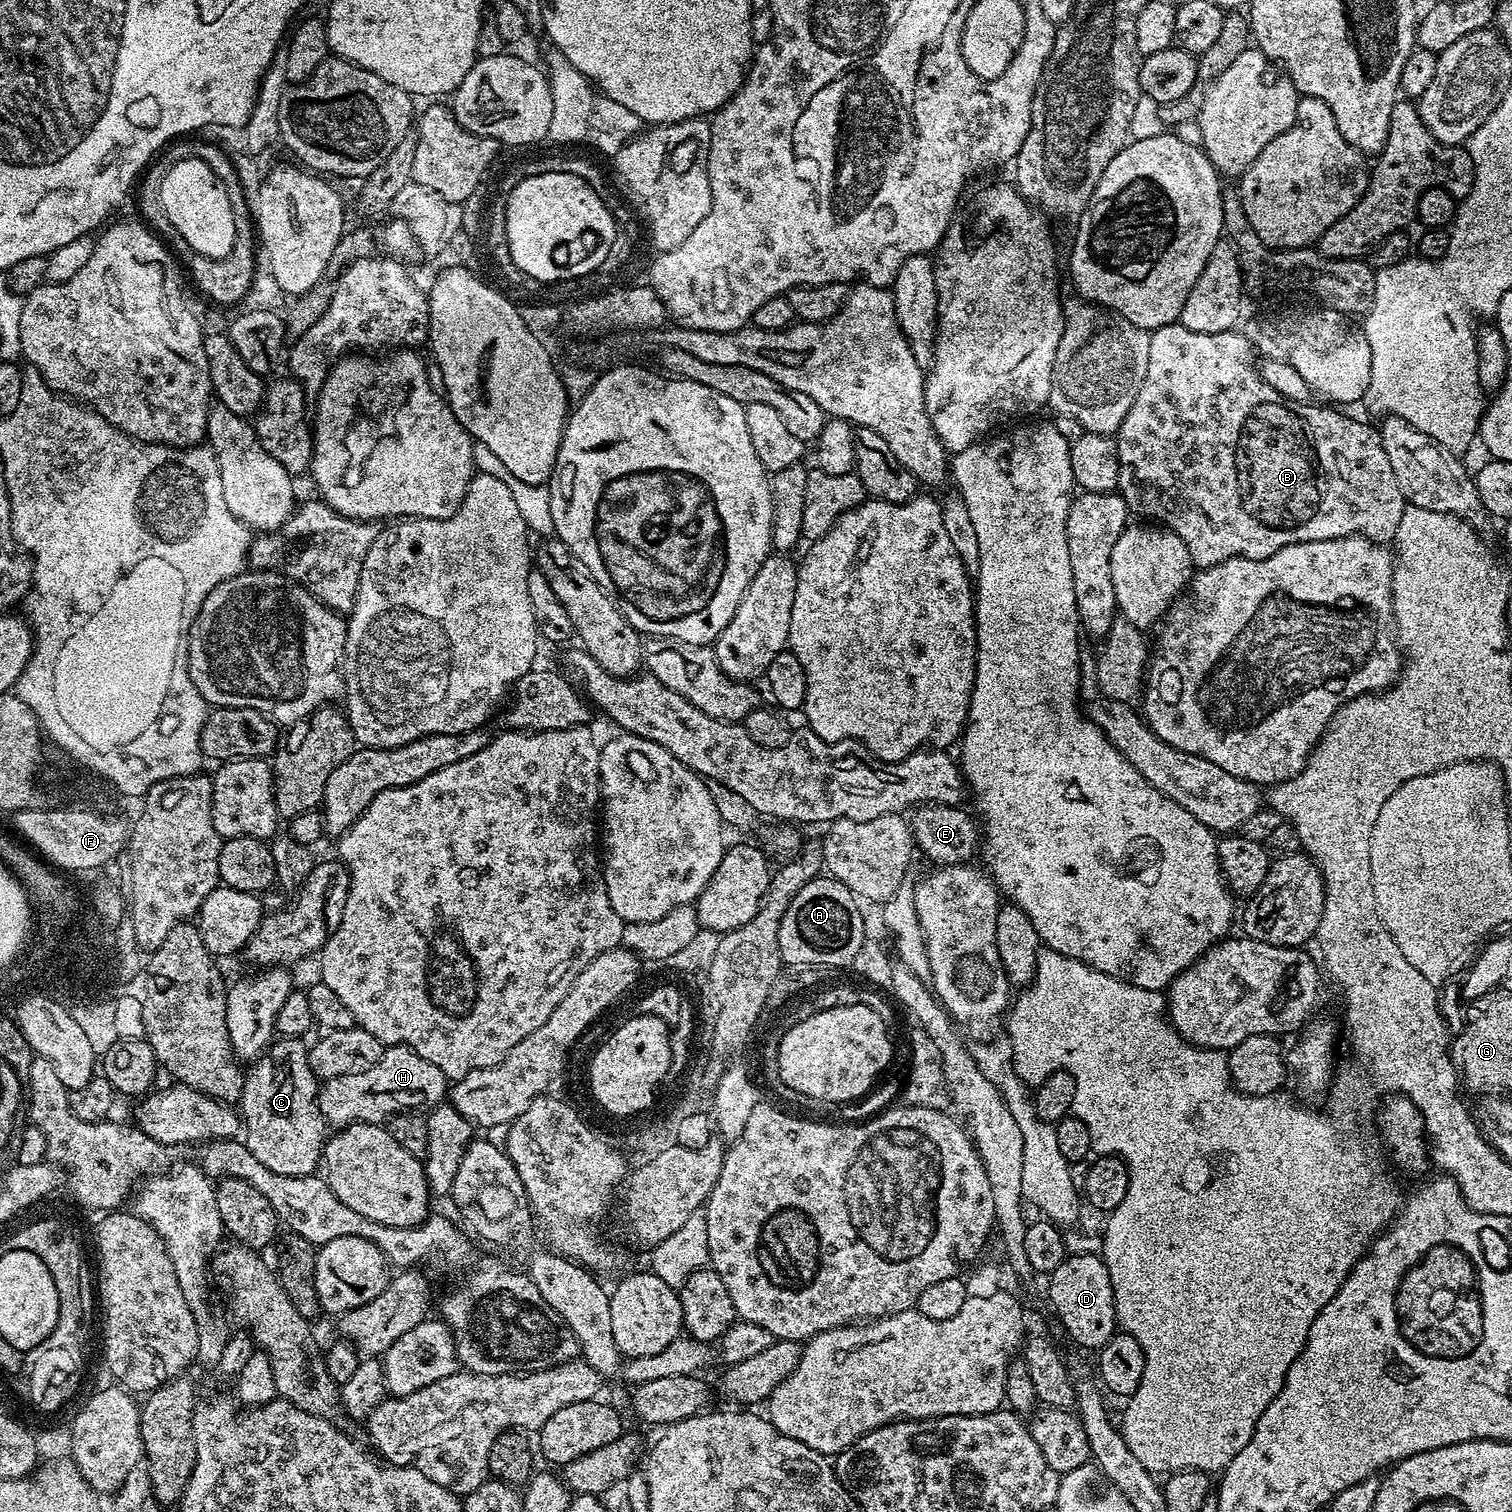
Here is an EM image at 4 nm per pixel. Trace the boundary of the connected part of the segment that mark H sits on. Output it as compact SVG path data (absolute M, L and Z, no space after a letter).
M393 1044L384 1048L380 1060L374 1066L358 1074L342 1074L338 1078L323 1081L318 1092L320 1113L329 1125L350 1124L383 1125L388 1117L398 1112L412 1112L419 1104L431 1110L445 1103L450 1092L450 1081L434 1062L426 1062L422 1054L410 1050L404 1044Z

